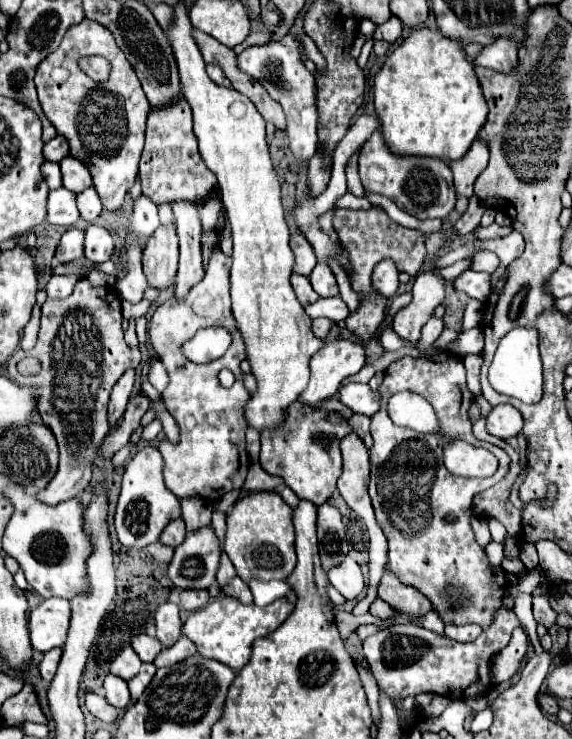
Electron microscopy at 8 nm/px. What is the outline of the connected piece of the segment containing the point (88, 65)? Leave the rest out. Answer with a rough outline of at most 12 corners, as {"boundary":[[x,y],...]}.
{"boundary":[[86,57],[80,67],[96,81],[106,81],[110,65],[104,57]]}

